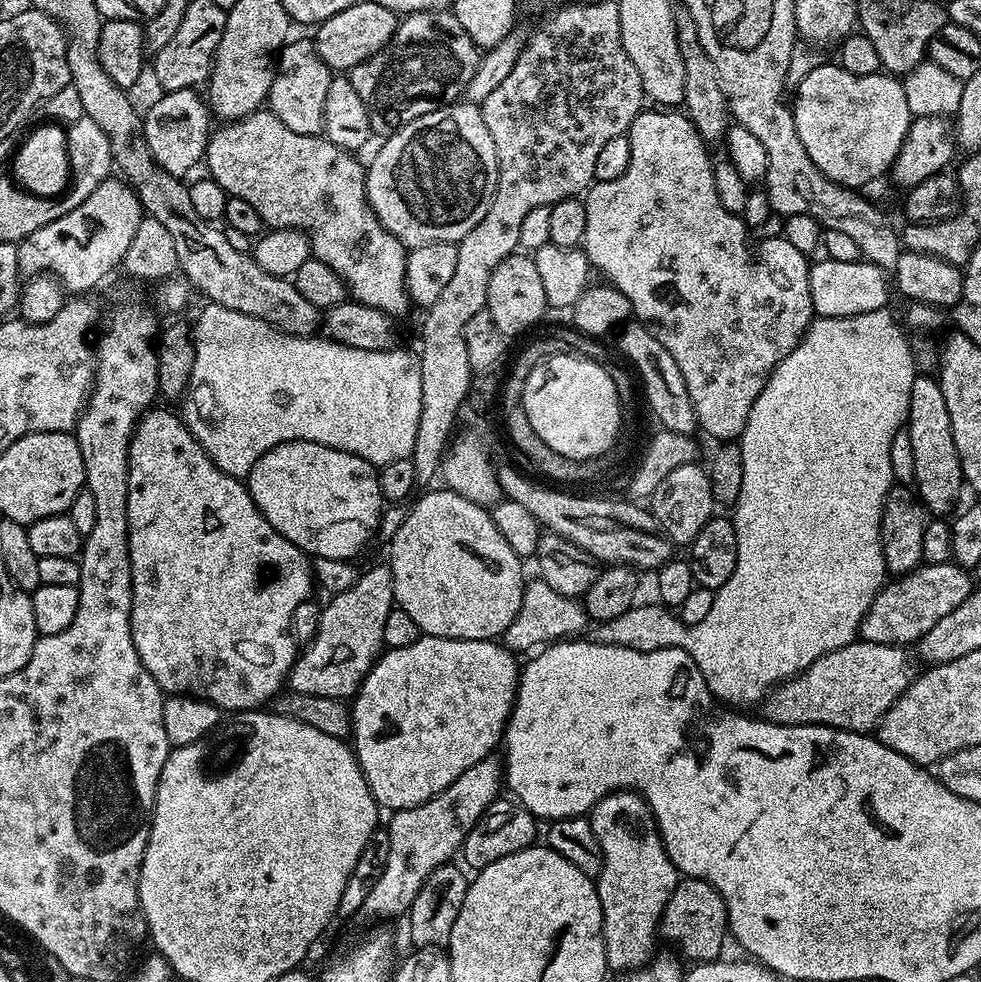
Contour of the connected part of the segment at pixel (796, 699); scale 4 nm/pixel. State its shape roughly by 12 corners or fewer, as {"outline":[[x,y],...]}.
{"outline":[[857,638],[763,701],[774,724],[871,733],[918,675]]}

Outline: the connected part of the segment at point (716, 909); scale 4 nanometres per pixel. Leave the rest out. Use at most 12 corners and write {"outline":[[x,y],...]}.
{"outline":[[681,879],[658,932],[685,961],[723,953],[729,935],[722,894]]}

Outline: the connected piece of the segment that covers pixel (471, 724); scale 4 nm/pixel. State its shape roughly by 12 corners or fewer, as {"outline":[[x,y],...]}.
{"outline":[[496,640],[387,649],[350,704],[381,809],[497,751],[521,669]]}

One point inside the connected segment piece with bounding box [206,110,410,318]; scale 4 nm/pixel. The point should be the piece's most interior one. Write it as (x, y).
(301, 181)

